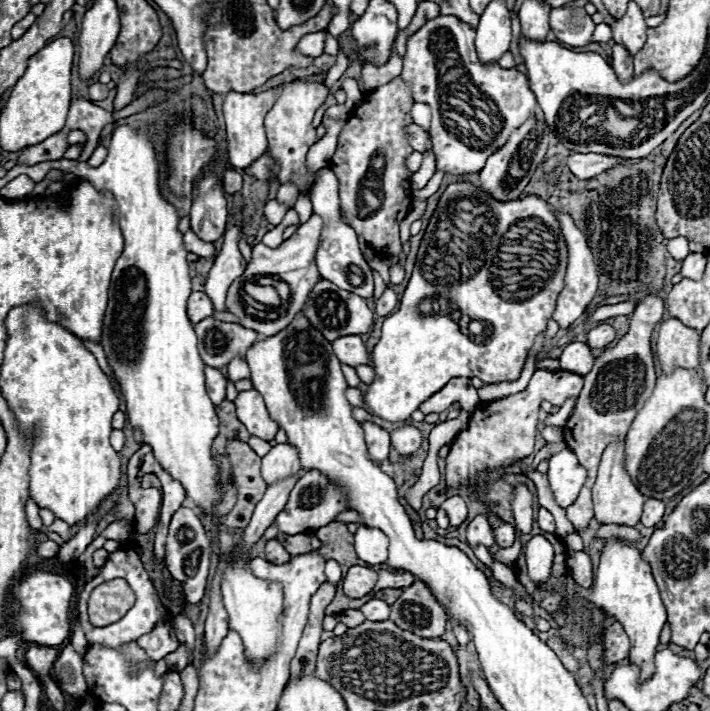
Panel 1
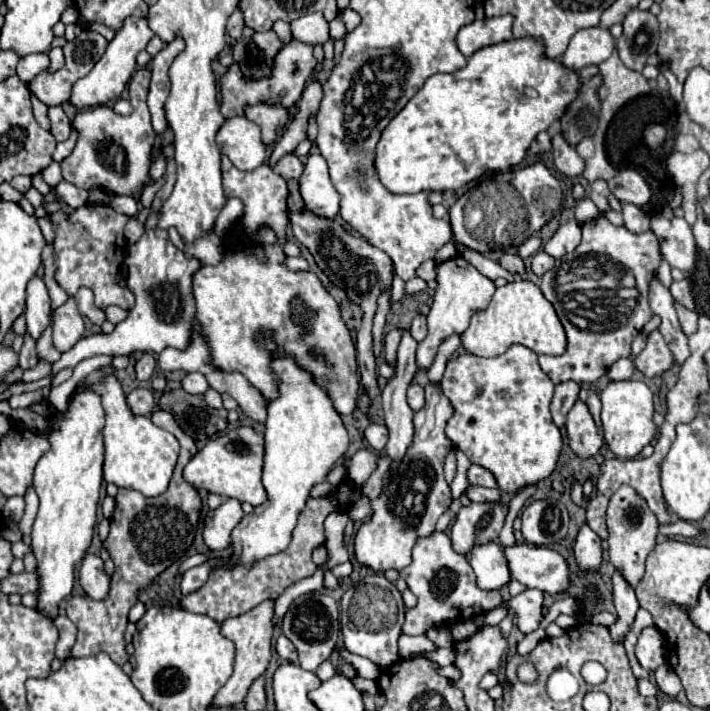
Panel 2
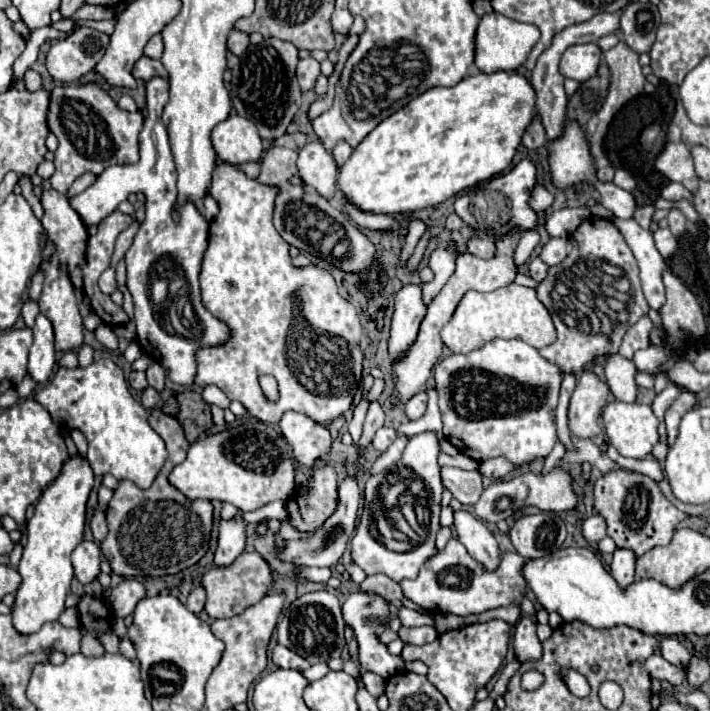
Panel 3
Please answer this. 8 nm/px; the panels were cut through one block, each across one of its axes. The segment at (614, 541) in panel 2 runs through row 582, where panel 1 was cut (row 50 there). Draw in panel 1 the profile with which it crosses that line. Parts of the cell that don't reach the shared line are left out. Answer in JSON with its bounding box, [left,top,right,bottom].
[612,2,646,54]

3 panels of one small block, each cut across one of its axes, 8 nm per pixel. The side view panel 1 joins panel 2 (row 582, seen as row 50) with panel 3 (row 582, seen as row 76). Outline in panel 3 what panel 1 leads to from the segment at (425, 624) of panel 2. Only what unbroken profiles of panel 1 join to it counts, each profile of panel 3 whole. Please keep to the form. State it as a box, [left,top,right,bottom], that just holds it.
[402,538,526,616]

